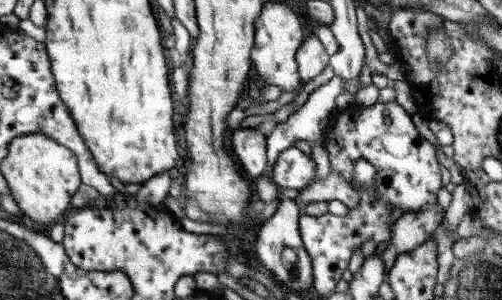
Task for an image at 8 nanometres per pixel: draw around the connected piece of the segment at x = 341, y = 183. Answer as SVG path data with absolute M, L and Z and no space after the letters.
M331 169L323 179L317 179L308 187L300 189L295 199L299 204L305 205L315 201L341 200L349 208L357 208L362 198L351 182L348 182L340 172Z

